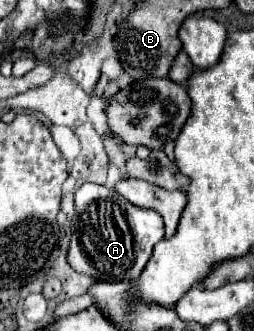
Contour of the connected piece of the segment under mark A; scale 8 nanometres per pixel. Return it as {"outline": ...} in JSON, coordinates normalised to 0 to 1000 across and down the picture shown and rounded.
{"outline":[[[327,556],[295,586],[295,653],[280,665],[280,743],[264,785],[295,822],[390,852],[531,852],[594,779],[602,743],[650,719],[642,659],[610,634],[539,628],[476,586],[390,556]]]}

